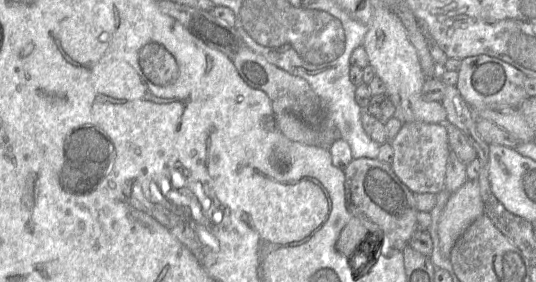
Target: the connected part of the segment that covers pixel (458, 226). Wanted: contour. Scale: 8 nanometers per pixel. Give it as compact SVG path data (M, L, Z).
M467 180L450 195L441 213L438 235L443 257L450 258L451 250L457 239L483 214L484 205L479 184L475 180Z

